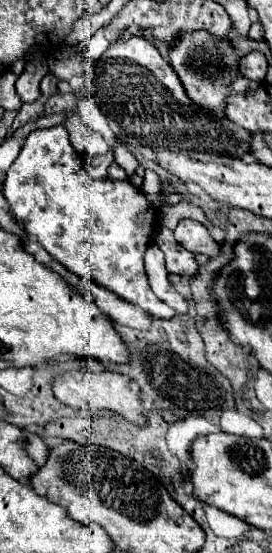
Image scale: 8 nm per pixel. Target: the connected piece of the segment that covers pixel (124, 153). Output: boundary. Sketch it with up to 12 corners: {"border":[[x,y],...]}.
{"border":[[114,149],[114,161],[134,177],[138,163],[128,149]]}

